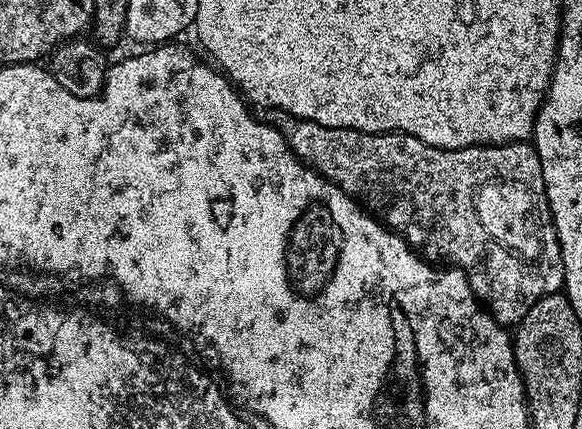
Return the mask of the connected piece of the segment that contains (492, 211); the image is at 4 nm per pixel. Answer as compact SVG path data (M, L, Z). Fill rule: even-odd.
M269 109L267 120L275 123L284 140L305 165L315 169L328 181L332 181L346 195L350 195L363 203L368 212L375 215L394 233L401 234L413 249L419 251L425 258L436 259L436 256L449 257L455 268L468 274L468 282L483 308L487 309L496 322L505 327L515 327L526 315L526 311L538 300L551 293L558 293L564 287L564 256L560 253L560 240L552 222L552 212L546 199L544 180L542 179L542 163L536 154L535 144L528 141L510 141L507 145L471 145L465 149L439 149L433 145L422 143L422 139L411 137L408 133L360 133L356 129L331 129L322 127L313 121L302 121L298 117L290 117L278 109Z

